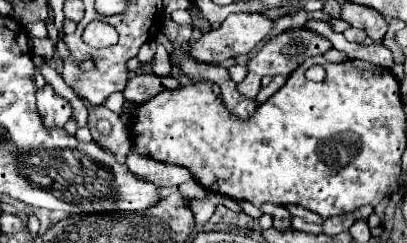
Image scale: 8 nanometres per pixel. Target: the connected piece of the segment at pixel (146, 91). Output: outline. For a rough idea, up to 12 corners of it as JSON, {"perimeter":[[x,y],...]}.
{"perimeter":[[144,72],[128,80],[126,100],[140,104],[180,86],[172,76]]}

